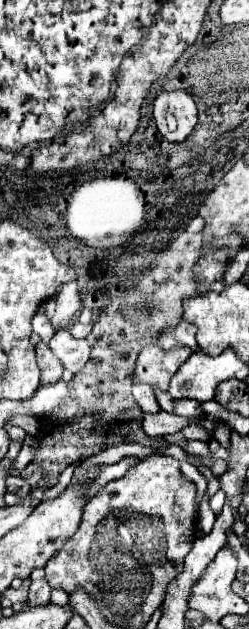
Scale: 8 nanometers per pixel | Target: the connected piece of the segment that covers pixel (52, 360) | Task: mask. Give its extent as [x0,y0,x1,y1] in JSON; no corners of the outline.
[36,342,62,386]

